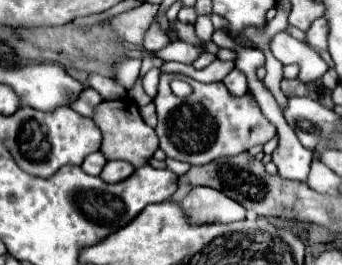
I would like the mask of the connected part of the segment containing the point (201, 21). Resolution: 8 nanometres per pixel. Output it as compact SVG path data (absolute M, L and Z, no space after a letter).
M198 16L198 20L196 20L194 26L196 26L198 38L200 38L200 40L204 38L204 42L210 42L212 32L214 32L214 26L212 26L212 22L210 22L210 16Z

